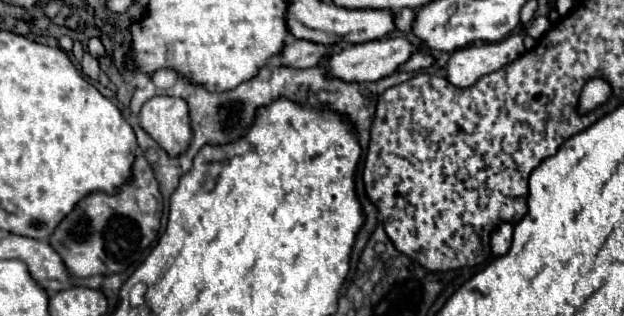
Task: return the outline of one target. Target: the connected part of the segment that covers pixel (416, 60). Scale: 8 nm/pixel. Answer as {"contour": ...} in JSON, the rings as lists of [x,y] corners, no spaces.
{"contour":[[[418,52],[418,54],[414,54],[404,66],[400,66],[400,70],[402,72],[416,72],[416,70],[420,70],[420,68],[428,68],[428,66],[432,66],[436,60],[430,56],[430,54],[424,54],[424,52]]]}

